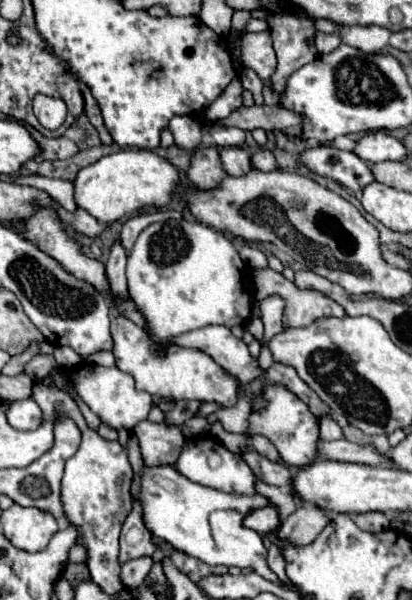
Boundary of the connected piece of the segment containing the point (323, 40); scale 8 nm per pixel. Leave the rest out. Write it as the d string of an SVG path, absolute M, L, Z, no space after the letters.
M317 33L315 37L315 49L319 53L331 53L333 49L337 49L341 45L341 37L335 33Z

